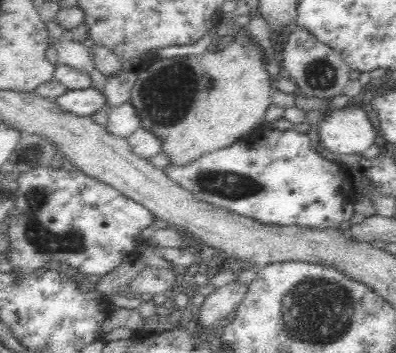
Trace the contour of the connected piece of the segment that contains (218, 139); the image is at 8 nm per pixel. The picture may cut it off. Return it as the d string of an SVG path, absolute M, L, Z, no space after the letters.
M246 28L237 29L231 35L227 33L218 42L214 41L203 53L153 61L146 69L139 71L136 85L131 89L130 100L137 106L141 125L165 139L163 151L169 155L169 159L175 162L189 161L207 150L231 145L262 124L272 97L274 78L269 67L270 55L262 42Z

